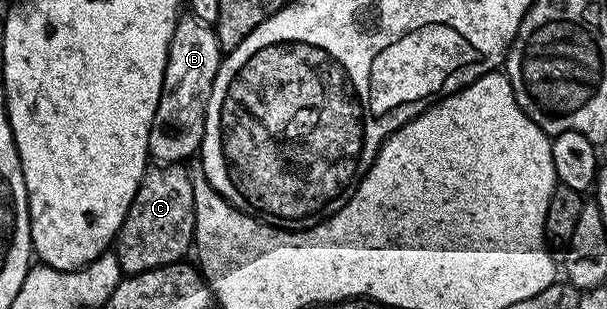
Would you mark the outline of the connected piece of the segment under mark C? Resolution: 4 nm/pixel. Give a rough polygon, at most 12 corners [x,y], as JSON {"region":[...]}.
{"region":[[153,165],[115,240],[126,276],[194,246],[190,168]]}

